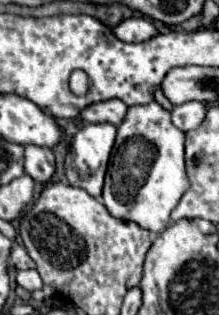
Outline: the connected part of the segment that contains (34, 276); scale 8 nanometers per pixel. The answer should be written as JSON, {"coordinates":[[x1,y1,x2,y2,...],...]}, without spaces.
{"coordinates":[[20,270,18,276,16,276,16,282,18,282,18,286,22,286,26,290,42,288,42,280,40,280,36,270]]}

